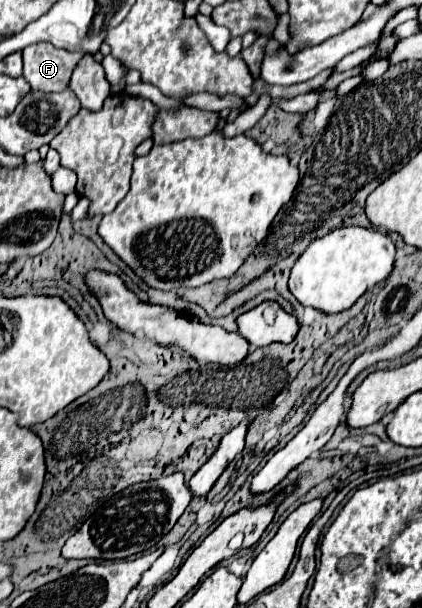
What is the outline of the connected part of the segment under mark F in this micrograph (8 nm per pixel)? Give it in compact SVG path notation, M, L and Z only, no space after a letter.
M29 45L23 49L23 77L35 91L62 91L69 86L71 73L81 57L83 53L55 49L53 45Z

